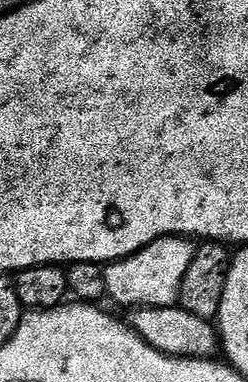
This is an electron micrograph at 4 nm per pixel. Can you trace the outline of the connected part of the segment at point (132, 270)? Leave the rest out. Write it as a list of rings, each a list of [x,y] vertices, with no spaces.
[[[160,238],[147,244],[139,252],[121,258],[118,262],[110,262],[104,267],[105,293],[114,298],[124,308],[138,306],[176,306],[179,302],[179,288],[183,284],[183,275],[187,272],[191,260],[195,256],[197,246],[188,238]]]

